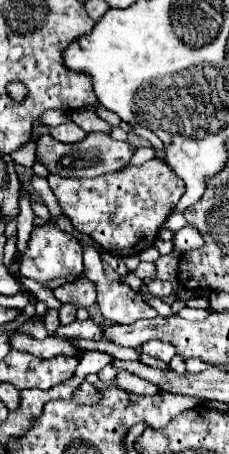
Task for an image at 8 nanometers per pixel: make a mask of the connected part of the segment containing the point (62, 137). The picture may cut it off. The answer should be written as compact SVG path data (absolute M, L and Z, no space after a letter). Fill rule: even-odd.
M64 122L64 124L60 124L60 126L48 128L48 134L50 134L52 138L64 142L64 144L80 142L80 140L84 140L84 136L86 136L86 132L84 132L80 126L76 126L74 122Z

